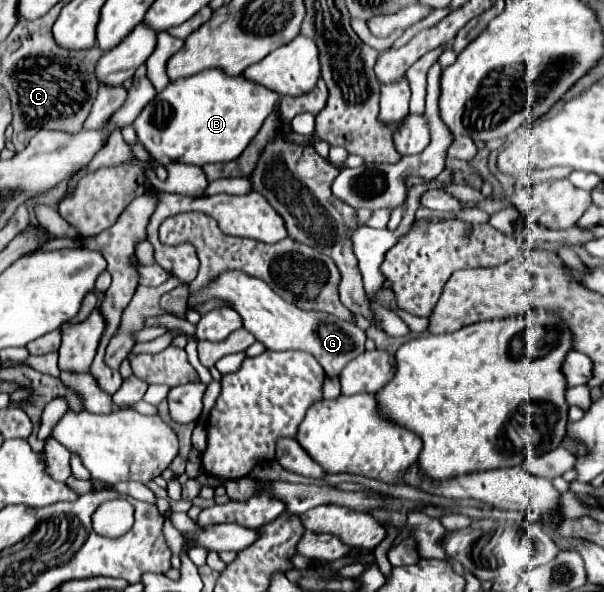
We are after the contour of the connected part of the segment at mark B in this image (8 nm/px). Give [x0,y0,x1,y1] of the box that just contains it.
[133,70,279,166]

